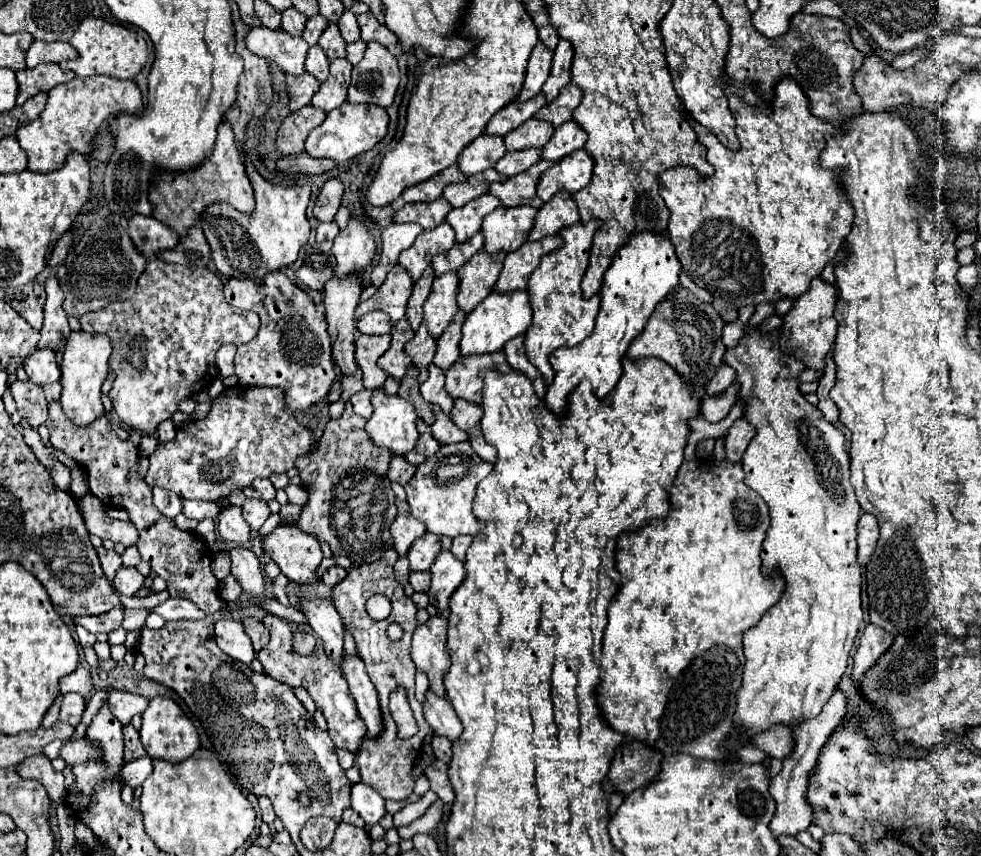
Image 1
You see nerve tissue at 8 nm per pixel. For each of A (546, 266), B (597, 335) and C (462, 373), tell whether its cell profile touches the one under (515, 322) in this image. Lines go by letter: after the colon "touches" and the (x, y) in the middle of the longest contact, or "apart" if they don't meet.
A: touches (531, 310)
B: apart
C: touches (481, 353)

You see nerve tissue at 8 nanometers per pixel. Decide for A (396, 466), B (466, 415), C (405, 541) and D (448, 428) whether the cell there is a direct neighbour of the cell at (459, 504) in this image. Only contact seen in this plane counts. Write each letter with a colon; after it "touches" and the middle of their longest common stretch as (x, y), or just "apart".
A: touches (412, 476)
B: touches (478, 454)
C: touches (415, 517)
D: touches (454, 442)

